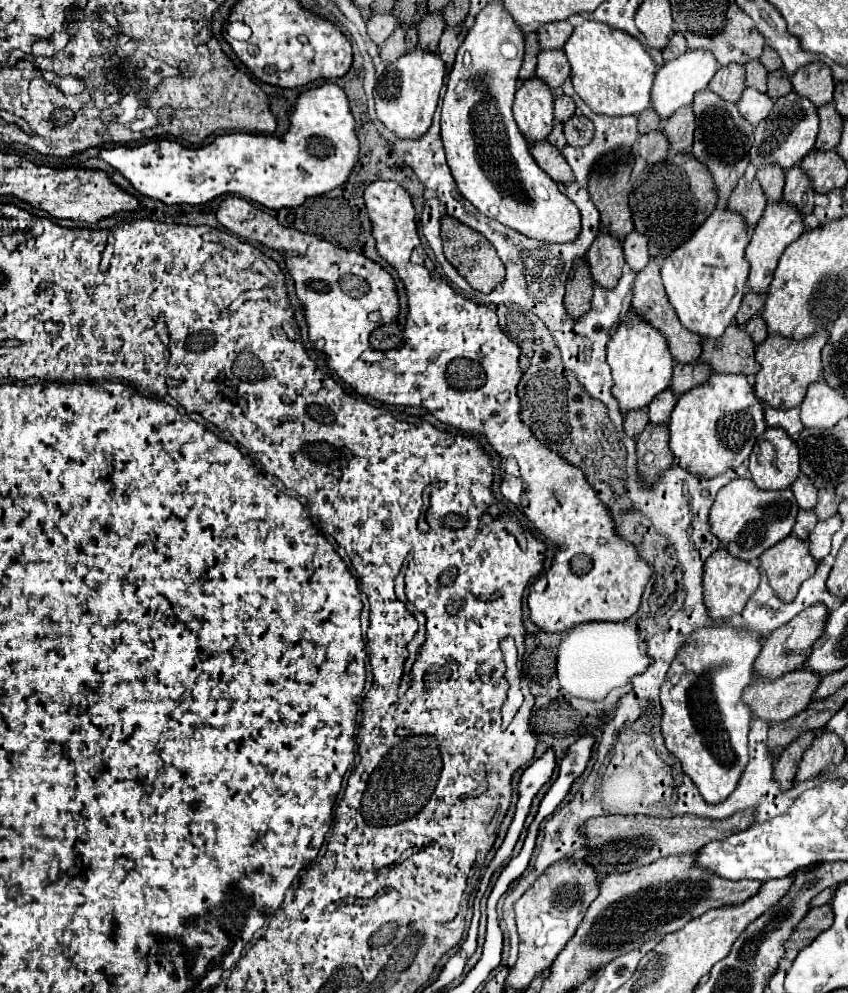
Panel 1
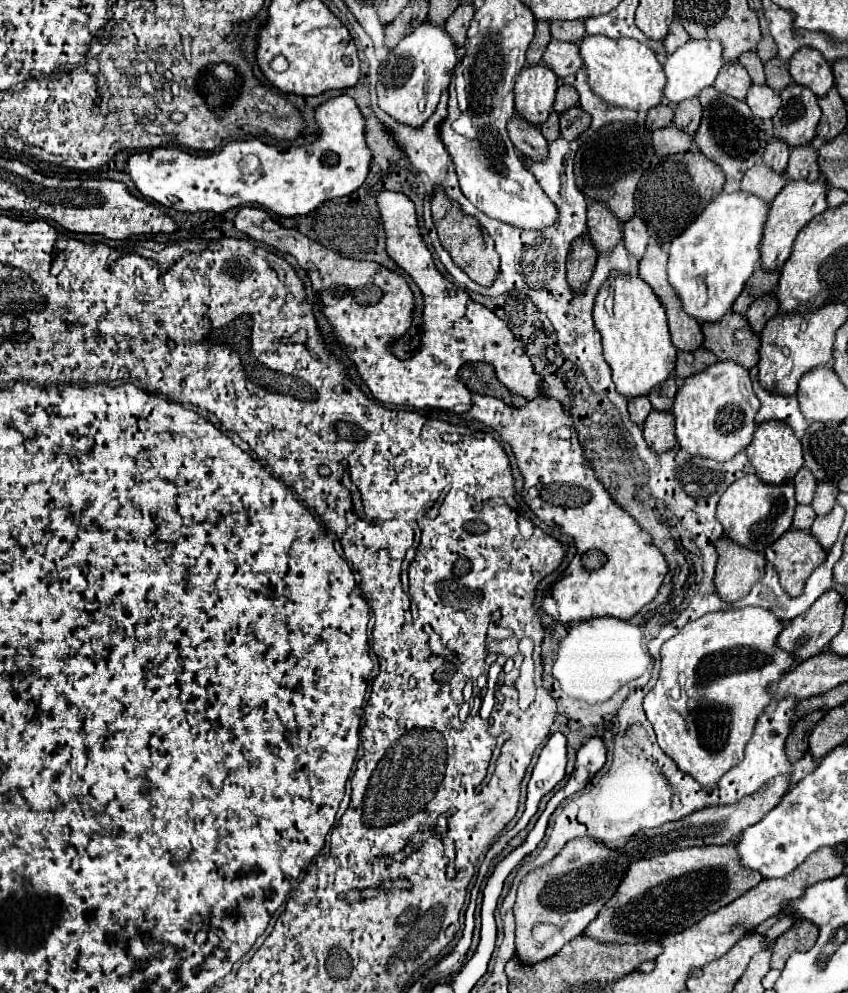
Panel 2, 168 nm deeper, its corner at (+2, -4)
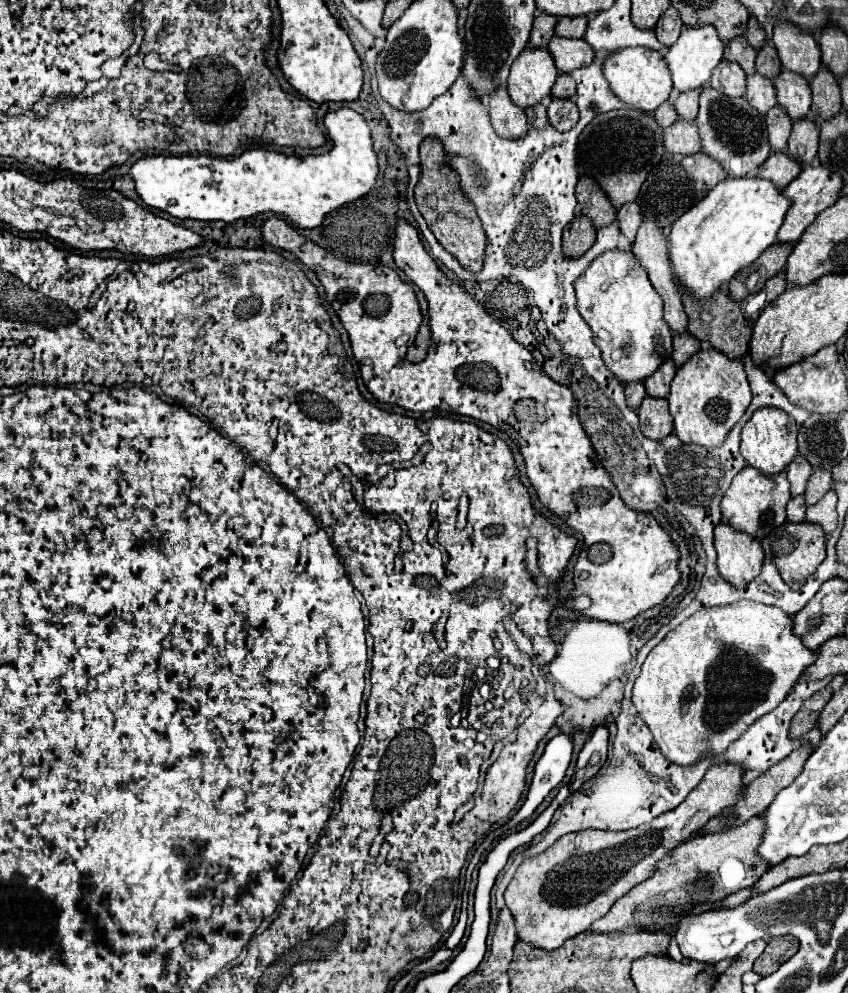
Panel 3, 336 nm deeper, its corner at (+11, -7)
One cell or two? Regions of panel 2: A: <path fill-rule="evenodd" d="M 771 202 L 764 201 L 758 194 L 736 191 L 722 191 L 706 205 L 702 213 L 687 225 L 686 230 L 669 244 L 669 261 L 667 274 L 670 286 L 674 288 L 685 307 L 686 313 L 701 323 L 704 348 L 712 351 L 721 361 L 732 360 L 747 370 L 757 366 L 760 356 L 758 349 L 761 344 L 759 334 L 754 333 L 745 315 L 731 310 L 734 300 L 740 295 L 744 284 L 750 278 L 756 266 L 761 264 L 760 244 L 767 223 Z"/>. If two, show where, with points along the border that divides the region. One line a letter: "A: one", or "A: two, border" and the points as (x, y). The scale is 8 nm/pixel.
A: two, border (731, 310), (719, 320), (701, 324)

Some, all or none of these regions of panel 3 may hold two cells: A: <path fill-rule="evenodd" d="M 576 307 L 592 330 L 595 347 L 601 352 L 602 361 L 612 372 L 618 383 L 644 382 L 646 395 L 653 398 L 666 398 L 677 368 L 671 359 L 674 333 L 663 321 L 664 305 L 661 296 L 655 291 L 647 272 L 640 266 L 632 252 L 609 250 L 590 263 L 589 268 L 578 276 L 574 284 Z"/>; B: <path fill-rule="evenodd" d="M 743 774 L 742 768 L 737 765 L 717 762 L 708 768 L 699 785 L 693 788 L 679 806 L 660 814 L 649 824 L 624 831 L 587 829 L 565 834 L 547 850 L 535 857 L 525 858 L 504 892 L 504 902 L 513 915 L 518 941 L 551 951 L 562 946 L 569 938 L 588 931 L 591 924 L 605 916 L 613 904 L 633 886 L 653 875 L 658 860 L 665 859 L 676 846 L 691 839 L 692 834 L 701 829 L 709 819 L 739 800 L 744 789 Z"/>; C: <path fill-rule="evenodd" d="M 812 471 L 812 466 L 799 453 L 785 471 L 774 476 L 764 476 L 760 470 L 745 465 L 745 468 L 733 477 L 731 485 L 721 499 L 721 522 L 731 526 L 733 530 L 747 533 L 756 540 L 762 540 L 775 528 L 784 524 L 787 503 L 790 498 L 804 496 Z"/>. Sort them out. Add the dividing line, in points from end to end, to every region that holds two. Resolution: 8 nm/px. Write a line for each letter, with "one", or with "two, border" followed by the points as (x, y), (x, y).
A: two, border (670, 359), (666, 359), (644, 381)
B: one
C: two, border (785, 471), (786, 480), (789, 484), (789, 494), (792, 497)

